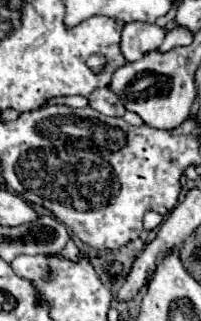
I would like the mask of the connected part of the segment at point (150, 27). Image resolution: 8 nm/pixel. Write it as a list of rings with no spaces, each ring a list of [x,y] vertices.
[[[175,20],[170,21],[166,27],[157,27],[156,24],[131,23],[123,27],[121,49],[127,61],[141,59],[147,51],[157,49],[163,43],[167,31],[176,26]]]

